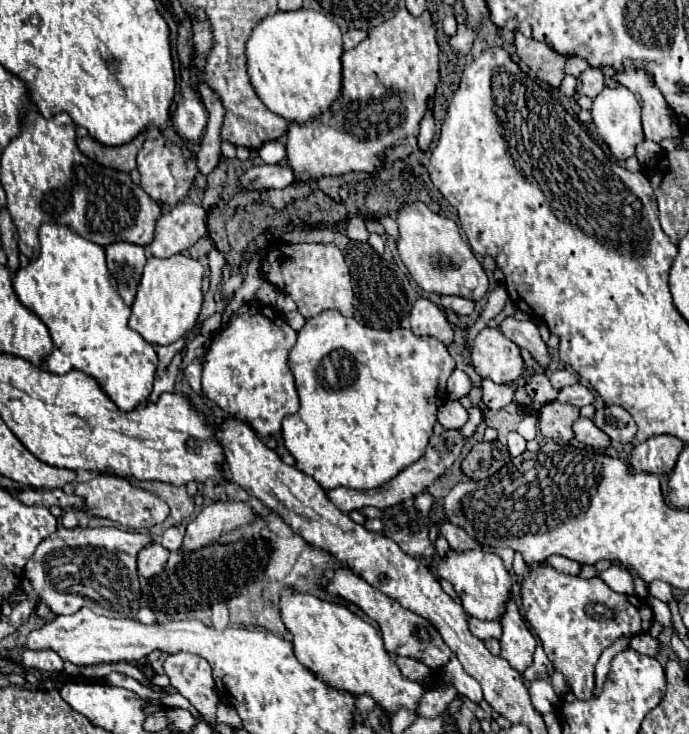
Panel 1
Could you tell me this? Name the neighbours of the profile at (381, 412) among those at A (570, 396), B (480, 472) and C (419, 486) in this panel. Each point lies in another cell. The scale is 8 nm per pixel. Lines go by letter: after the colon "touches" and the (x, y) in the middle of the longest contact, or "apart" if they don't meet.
A: apart
B: apart
C: touches (389, 479)

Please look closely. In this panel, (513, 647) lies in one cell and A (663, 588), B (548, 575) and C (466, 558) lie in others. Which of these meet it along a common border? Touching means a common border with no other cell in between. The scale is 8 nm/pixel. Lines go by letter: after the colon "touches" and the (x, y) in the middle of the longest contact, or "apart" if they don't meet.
A: apart
B: touches (529, 627)
C: touches (504, 608)

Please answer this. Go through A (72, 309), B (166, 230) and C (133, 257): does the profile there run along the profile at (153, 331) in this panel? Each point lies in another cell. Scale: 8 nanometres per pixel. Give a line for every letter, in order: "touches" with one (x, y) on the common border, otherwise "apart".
A: touches (137, 331)
B: touches (166, 257)
C: touches (139, 281)

